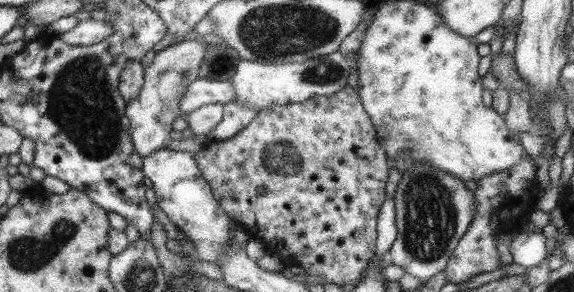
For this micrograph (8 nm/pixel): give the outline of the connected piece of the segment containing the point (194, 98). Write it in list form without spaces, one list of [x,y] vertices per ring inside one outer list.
[[[195,79],[189,83],[185,97],[181,97],[183,117],[203,105],[225,105],[235,99],[235,89],[231,81],[211,81],[211,79]]]

